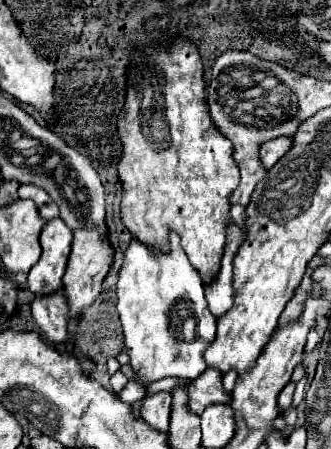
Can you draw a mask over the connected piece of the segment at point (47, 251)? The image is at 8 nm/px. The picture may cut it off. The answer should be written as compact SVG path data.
M61 218L49 220L41 232L41 260L31 268L27 276L29 290L33 294L49 294L61 288L61 276L71 250L73 232Z

